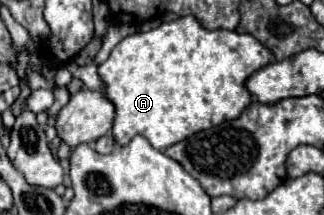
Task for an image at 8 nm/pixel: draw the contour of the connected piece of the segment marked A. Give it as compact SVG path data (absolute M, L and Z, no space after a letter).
M195 16L177 18L165 22L155 30L133 34L123 38L109 54L109 58L99 66L99 76L107 84L107 98L115 104L113 136L117 144L127 144L133 136L143 134L149 144L157 150L165 150L201 130L219 126L221 122L235 120L249 106L249 90L245 82L253 72L273 62L271 50L263 48L255 36L239 34L235 30L207 30Z

